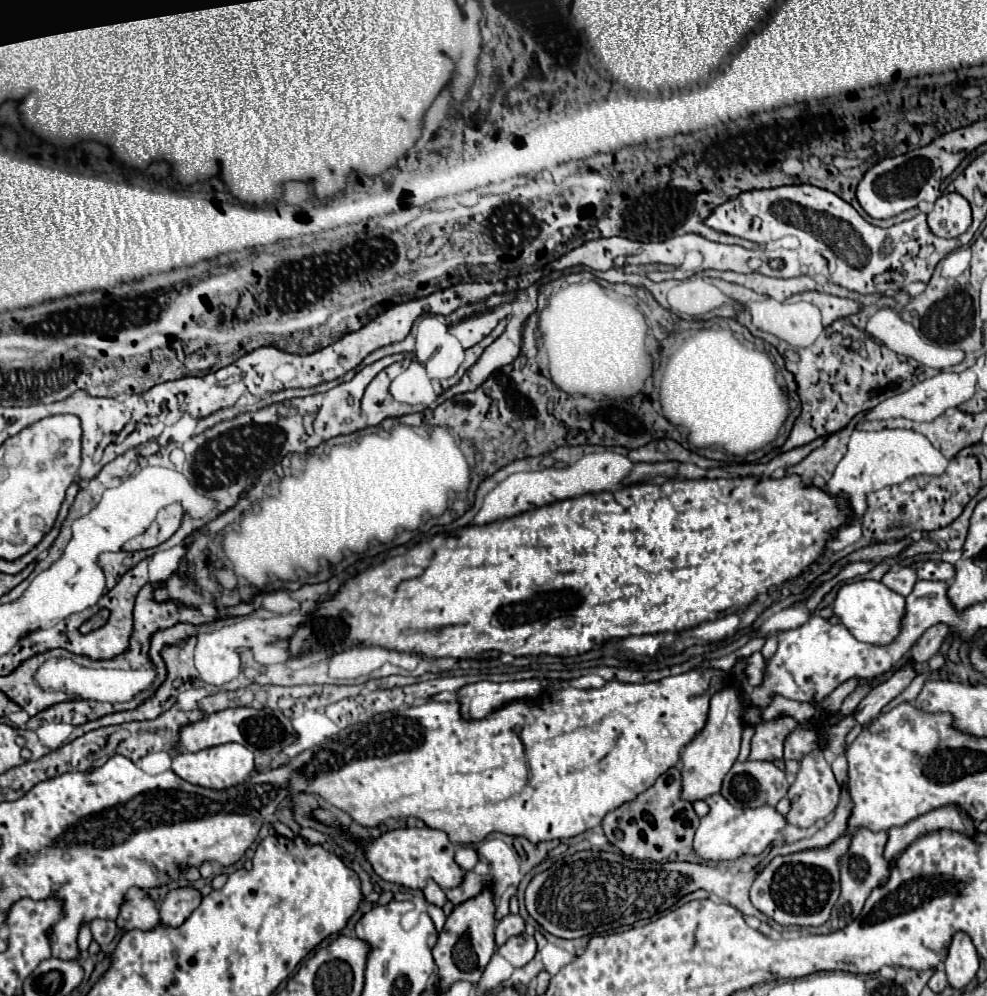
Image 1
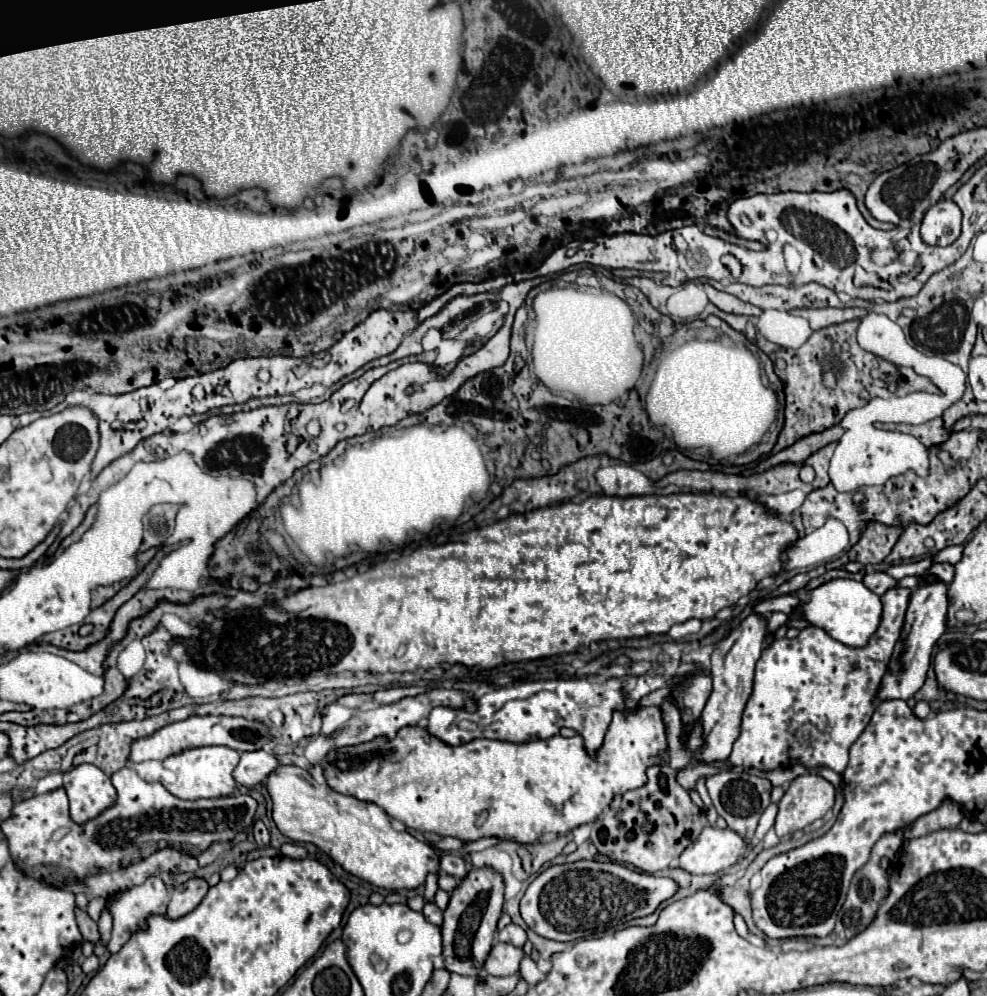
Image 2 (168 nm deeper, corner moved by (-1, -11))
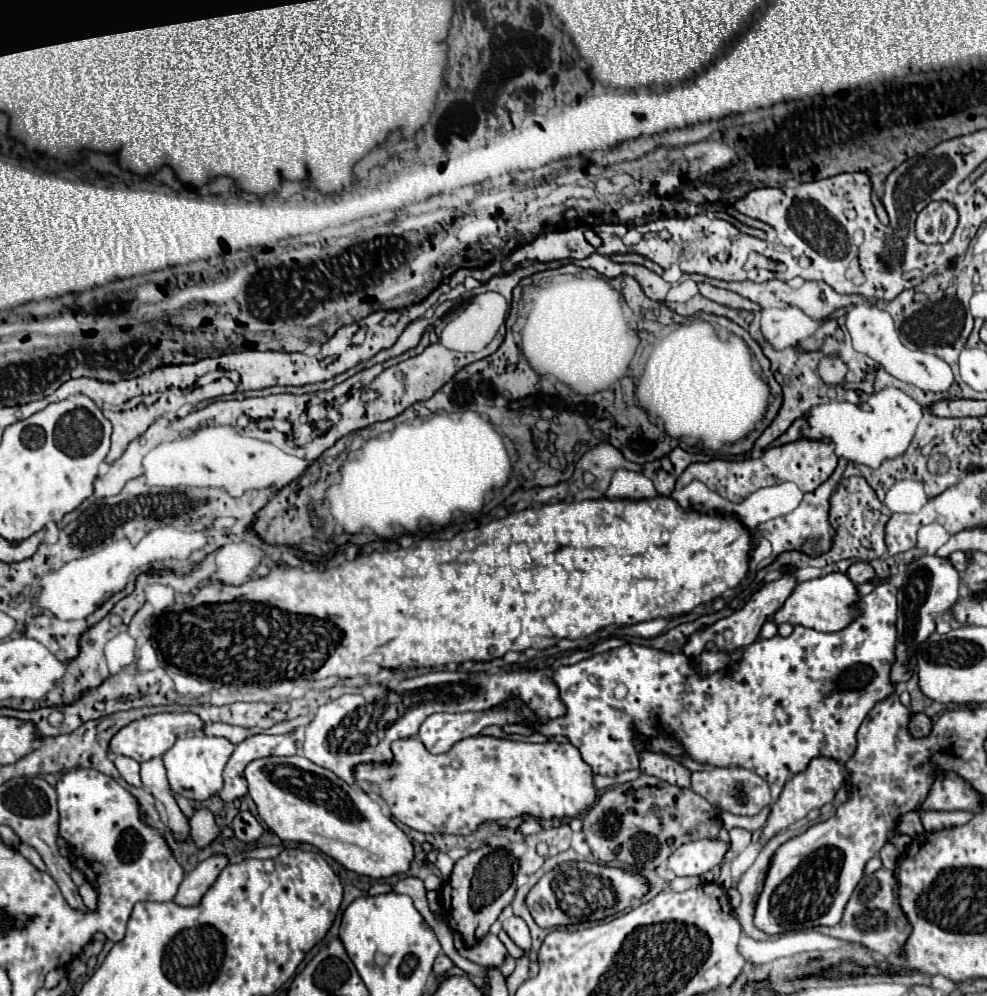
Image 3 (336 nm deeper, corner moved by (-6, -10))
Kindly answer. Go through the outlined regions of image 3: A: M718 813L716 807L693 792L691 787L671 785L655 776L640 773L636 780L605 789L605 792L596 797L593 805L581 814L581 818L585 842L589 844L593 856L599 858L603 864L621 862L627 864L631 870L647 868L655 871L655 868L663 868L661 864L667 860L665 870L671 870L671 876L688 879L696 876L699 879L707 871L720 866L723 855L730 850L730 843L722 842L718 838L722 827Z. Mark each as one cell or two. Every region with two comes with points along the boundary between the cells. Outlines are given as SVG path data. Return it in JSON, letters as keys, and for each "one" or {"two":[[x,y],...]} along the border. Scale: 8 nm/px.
{"A":{"two":[[718,838],[701,837],[686,841],[667,860]]}}

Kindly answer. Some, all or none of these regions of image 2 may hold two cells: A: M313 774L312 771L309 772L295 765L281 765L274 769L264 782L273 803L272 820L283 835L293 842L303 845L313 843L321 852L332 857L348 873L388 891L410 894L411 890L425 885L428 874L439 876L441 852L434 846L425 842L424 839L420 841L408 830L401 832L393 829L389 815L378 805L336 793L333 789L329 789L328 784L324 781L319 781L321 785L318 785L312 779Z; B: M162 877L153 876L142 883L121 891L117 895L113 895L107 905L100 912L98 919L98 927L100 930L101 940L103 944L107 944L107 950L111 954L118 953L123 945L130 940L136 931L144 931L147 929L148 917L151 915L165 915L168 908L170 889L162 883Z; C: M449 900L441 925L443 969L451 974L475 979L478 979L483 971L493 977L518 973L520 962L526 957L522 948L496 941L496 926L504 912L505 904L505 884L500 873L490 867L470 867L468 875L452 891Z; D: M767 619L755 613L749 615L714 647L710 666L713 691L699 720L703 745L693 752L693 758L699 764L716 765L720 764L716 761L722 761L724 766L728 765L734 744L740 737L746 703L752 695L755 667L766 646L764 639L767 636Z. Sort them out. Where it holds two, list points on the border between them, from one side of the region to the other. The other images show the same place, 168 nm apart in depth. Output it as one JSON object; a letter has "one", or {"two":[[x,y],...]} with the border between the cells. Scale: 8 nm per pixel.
{"A":"one","B":{"two":[[107,905],[112,917],[112,927],[107,943]]},"C":{"two":[[495,940],[483,963],[484,970]]},"D":"one"}

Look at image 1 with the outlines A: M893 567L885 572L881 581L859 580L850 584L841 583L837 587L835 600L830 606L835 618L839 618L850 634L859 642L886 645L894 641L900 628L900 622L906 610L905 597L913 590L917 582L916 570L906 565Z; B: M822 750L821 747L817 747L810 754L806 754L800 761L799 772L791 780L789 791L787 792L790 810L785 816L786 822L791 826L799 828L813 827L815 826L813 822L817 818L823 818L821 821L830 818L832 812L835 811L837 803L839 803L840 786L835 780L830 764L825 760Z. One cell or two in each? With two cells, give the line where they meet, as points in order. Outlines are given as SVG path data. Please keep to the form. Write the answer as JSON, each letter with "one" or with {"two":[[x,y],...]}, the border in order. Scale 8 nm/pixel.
{"A":{"two":[[879,581],[891,589],[903,596]]},"B":"one"}

